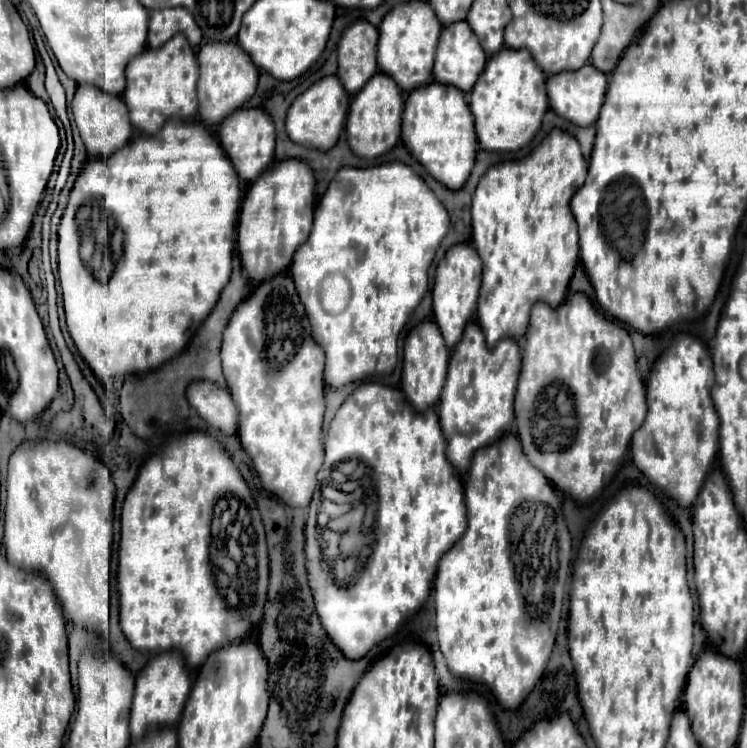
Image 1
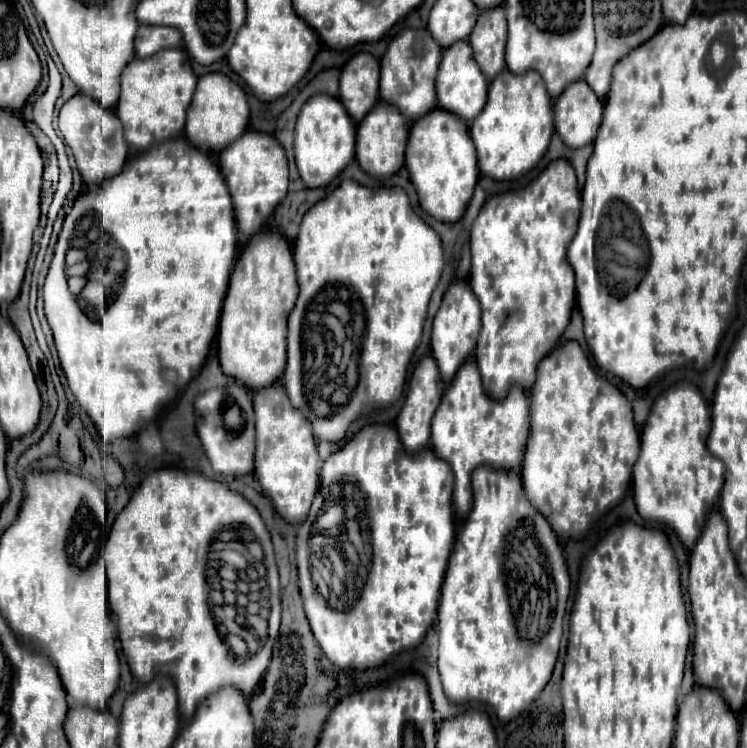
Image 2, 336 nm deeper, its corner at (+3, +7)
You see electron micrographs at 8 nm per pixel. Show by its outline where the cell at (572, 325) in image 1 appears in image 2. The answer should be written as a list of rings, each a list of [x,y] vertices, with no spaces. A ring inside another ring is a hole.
[[[567,341],[563,347],[553,349],[539,363],[537,381],[531,389],[531,437],[523,459],[521,481],[529,501],[545,515],[559,539],[585,537],[593,523],[621,503],[637,455],[639,431],[633,423],[633,409],[627,397],[593,371],[577,341]]]

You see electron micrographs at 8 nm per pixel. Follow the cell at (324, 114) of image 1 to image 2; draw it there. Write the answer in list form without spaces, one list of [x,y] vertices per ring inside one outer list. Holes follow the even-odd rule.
[[[323,93],[311,97],[303,105],[295,127],[295,161],[301,179],[309,189],[327,187],[353,161],[355,133],[357,133],[357,125],[349,119],[339,99]]]

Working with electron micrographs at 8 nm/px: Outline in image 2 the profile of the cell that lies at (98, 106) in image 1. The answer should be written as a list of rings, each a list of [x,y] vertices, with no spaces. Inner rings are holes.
[[[79,93],[61,107],[59,129],[61,129],[65,143],[73,151],[77,169],[87,187],[99,185],[103,179],[109,179],[109,177],[117,175],[117,171],[121,171],[121,167],[127,159],[127,143],[121,135],[121,121],[117,119],[117,115],[113,111],[103,109],[97,101]]]

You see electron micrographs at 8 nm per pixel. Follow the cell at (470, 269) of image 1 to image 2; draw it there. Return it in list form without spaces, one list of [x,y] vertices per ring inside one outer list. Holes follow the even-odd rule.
[[[453,283],[445,291],[443,303],[433,319],[433,333],[431,333],[431,355],[437,359],[437,367],[445,383],[453,381],[457,367],[461,367],[461,363],[465,363],[465,359],[473,355],[479,329],[481,329],[481,307],[477,303],[477,297],[473,295],[467,283]]]

